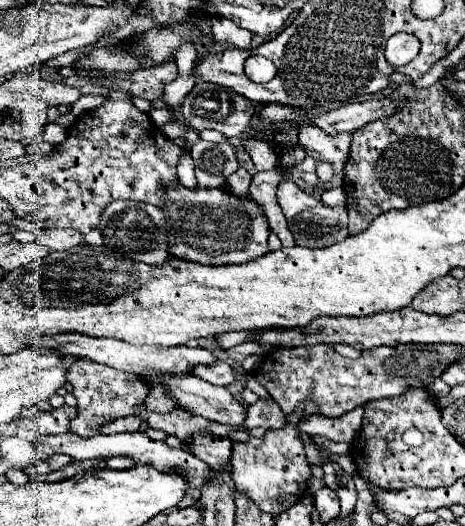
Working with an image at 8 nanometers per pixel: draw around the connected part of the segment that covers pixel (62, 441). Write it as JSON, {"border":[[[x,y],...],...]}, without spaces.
{"border":[[[123,432],[123,434],[111,434],[111,436],[103,436],[97,434],[93,438],[81,438],[77,434],[51,434],[51,436],[43,436],[39,446],[39,456],[41,458],[49,458],[53,454],[65,454],[71,456],[73,460],[97,460],[97,458],[111,458],[111,456],[131,456],[135,460],[135,464],[149,464],[149,466],[157,466],[159,470],[165,468],[177,468],[177,470],[185,470],[185,474],[189,474],[189,484],[191,488],[201,488],[201,482],[205,482],[205,478],[211,472],[211,468],[201,462],[199,458],[195,458],[191,452],[181,450],[181,448],[169,448],[165,442],[157,442],[151,440],[145,432]]]}

